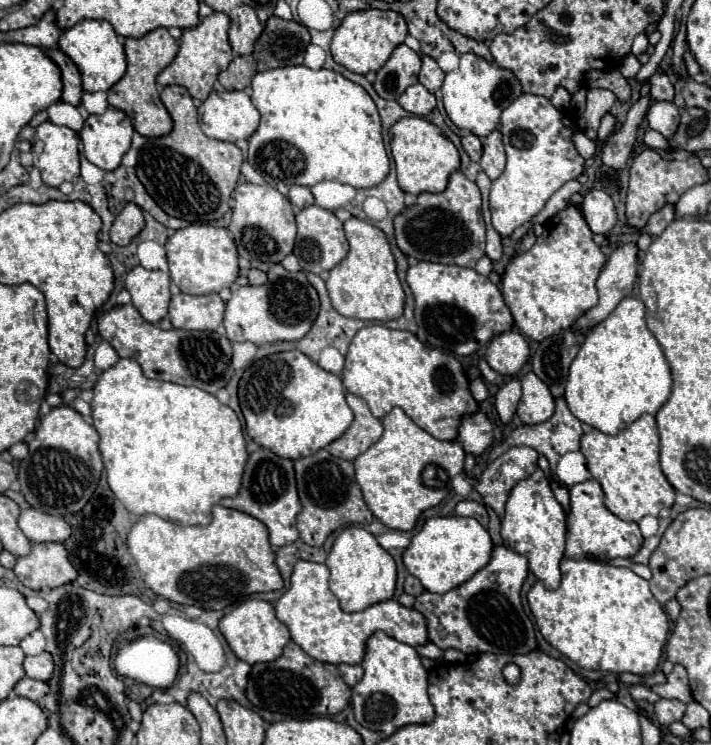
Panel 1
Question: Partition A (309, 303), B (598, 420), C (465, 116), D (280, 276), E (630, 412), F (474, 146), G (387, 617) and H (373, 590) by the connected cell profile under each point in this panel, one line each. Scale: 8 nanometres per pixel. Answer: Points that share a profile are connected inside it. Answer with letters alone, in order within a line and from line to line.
A D
B E
C
F
G
H

